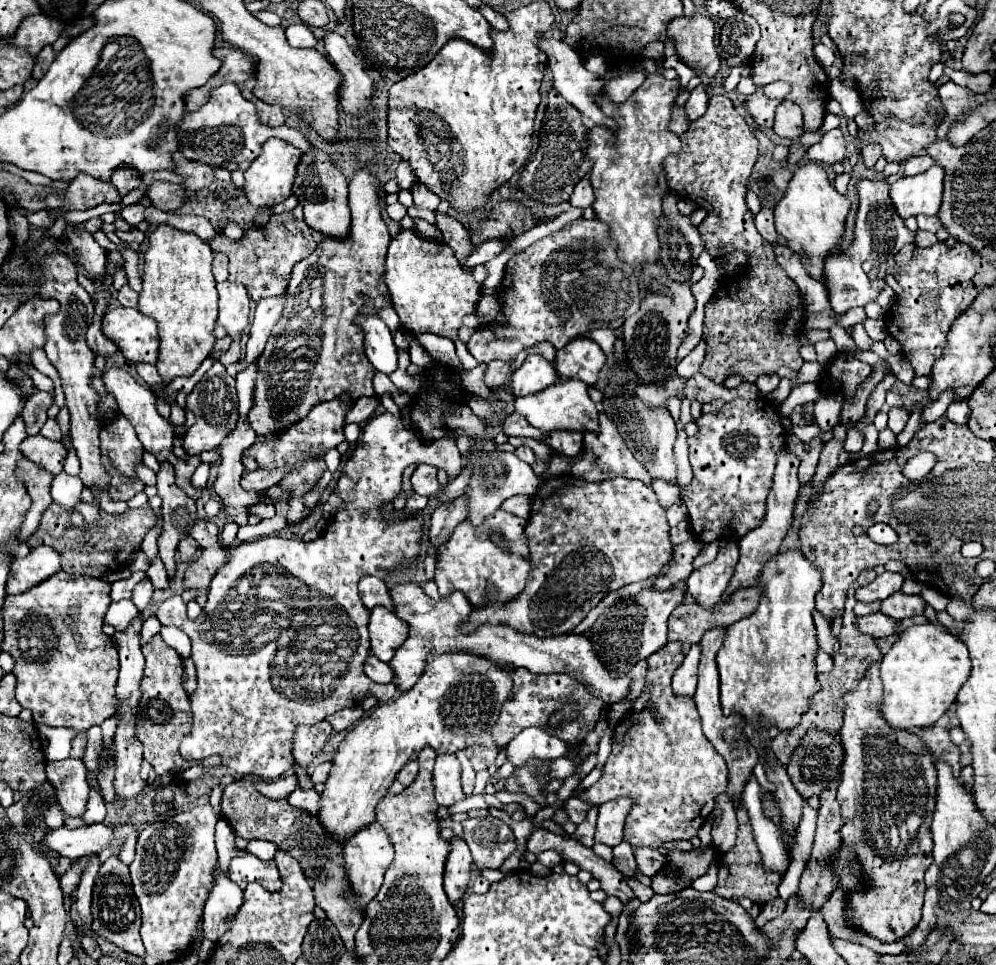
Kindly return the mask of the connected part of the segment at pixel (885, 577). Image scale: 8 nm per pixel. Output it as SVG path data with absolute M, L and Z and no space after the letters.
M885 571L881 575L877 575L877 579L865 587L859 587L857 589L857 599L861 603L871 603L875 599L887 599L889 595L897 593L903 585L903 575L901 573L891 573L891 571Z

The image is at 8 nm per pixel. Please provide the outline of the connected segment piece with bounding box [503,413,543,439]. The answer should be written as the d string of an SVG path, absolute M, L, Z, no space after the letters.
M513 413L513 415L509 415L509 417L505 419L505 423L503 423L503 433L505 433L507 437L511 437L511 435L531 437L531 439L541 439L541 437L543 437L543 431L527 425L527 421L525 421L523 417L519 417L517 413Z

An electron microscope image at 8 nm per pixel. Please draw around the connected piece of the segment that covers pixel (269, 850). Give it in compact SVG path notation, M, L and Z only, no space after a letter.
M249 841L247 843L247 853L259 857L261 861L273 861L277 853L277 845L271 841Z

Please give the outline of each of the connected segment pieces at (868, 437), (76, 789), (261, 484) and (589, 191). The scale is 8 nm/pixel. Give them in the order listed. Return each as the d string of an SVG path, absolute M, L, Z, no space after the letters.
M869 425L865 429L865 451L863 451L863 455L873 453L873 451L877 451L877 429L873 425Z
M63 759L47 763L47 779L55 783L55 791L59 797L59 805L71 815L81 817L83 805L87 801L89 785L87 785L87 769L81 759Z
M251 471L251 473L245 473L245 477L241 479L241 487L259 493L259 491L265 491L271 485L275 485L281 475L283 473L279 473L279 471Z
M583 177L583 179L575 185L573 193L569 195L569 203L571 203L573 207L581 207L581 209L591 207L591 203L593 203L593 187L591 187L591 183L589 183L587 177Z

